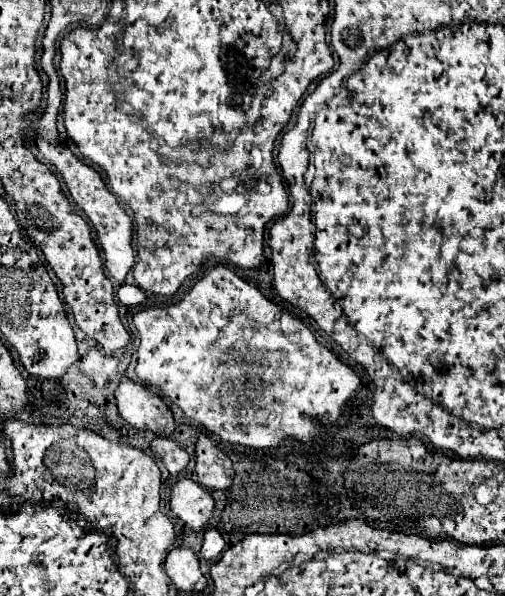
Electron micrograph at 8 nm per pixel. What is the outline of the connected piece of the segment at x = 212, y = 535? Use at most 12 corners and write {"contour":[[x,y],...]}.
{"contour":[[215,527],[203,529],[201,555],[217,559],[225,541]]}

